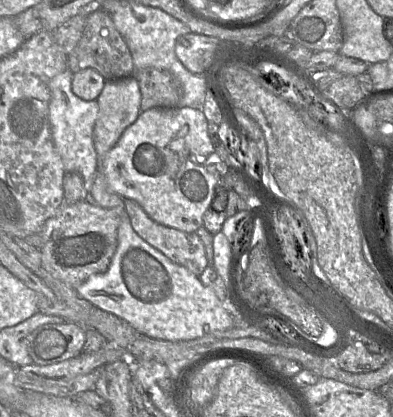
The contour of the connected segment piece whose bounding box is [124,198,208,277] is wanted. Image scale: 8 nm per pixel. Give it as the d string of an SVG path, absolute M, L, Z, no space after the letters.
M124 198L124 207L133 229L143 240L196 276L202 274L208 261L196 232L183 232L157 223L133 199Z

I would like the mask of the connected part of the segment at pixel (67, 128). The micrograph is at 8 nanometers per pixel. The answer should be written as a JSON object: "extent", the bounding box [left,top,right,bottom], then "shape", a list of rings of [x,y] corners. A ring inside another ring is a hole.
{"extent":[49,68,99,193],"shape":[[[68,68],[50,81],[49,121],[53,143],[63,162],[65,172],[78,173],[83,179],[86,190],[90,193],[97,170],[93,128],[99,106],[97,100],[85,101],[73,93],[71,89],[72,76],[73,73]]]}

